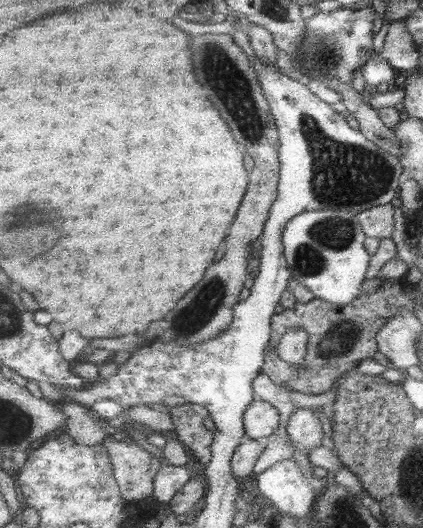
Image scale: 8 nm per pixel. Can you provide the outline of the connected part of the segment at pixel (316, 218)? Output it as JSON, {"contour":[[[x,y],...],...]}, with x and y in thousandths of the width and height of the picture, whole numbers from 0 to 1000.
{"contour":[[[735,398],[697,409],[678,424],[669,439],[669,464],[674,464],[674,489],[686,504],[693,525],[712,532],[747,564],[773,568],[787,576],[830,576],[858,553],[858,534],[875,506],[877,481],[865,472],[870,447],[858,436],[844,405],[830,400],[804,398]]]}

